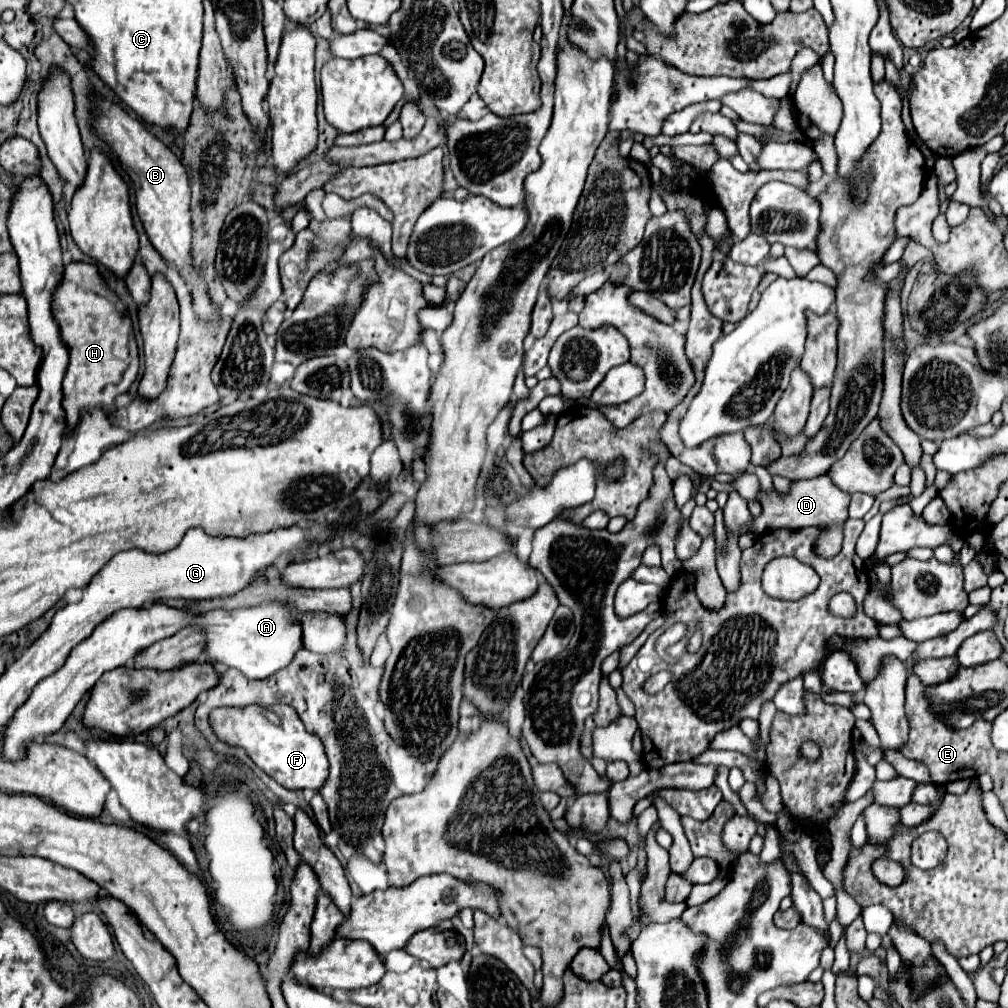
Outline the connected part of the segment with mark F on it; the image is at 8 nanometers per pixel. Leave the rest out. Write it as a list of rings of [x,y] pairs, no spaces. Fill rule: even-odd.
[[[278,704],[270,708],[260,708],[260,706],[216,708],[212,710],[210,720],[220,740],[232,746],[242,746],[248,752],[248,756],[284,788],[288,790],[310,788],[318,792],[326,782],[330,766],[324,752],[324,744],[316,734],[304,728],[302,720],[298,718],[292,706]],[[270,712],[274,712],[280,722],[272,722]]]

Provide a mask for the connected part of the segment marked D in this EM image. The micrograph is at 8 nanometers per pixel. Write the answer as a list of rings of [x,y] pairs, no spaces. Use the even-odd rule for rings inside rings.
[[[744,474],[738,480],[730,484],[730,492],[738,492],[744,500],[758,500],[762,502],[762,514],[758,518],[754,518],[752,528],[754,534],[766,534],[772,532],[776,528],[806,528],[806,526],[818,526],[820,528],[820,536],[816,540],[816,556],[820,558],[834,558],[840,548],[842,548],[842,526],[848,518],[848,506],[850,506],[850,494],[842,492],[832,480],[830,476],[822,474],[810,480],[794,480],[790,484],[790,490],[786,494],[778,494],[776,490],[772,492],[762,492],[760,490],[760,482],[756,478],[756,474]]]

